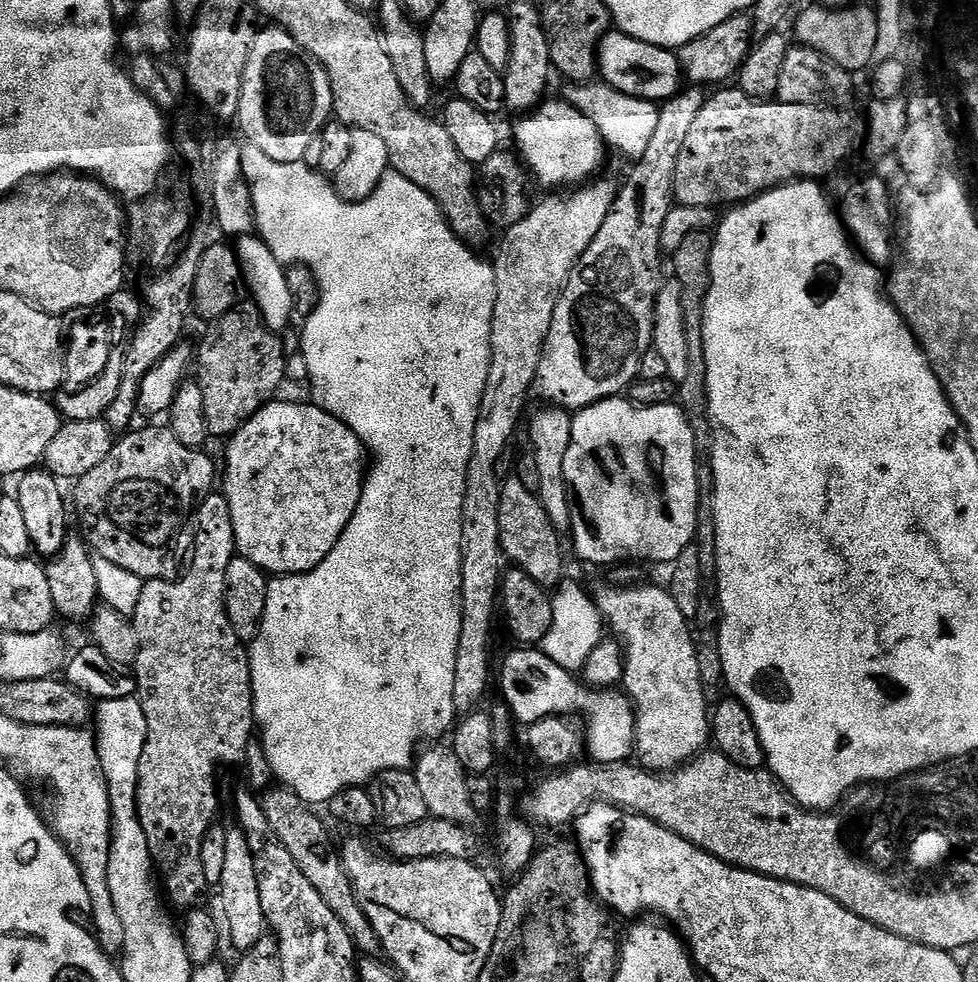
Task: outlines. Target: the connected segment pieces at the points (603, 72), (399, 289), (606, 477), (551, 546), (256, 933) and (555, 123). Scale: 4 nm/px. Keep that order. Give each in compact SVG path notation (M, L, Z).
M610 30L601 38L596 62L599 79L627 96L663 102L682 88L680 57L675 51L642 42L619 30Z
M245 143L241 147L240 157L242 158L242 174L252 191L252 205L254 206L254 214L256 215L255 231L264 239L266 246L270 246L274 258L278 258L286 266L304 265L309 268L319 288L319 300L313 311L303 321L305 322L304 333L300 336L300 348L304 351L304 368L308 371L309 382L312 383L311 403L317 404L322 410L326 410L334 418L338 418L346 426L350 426L350 430L354 430L354 434L358 434L358 438L370 453L371 463L372 460L376 463L373 468L371 465L367 469L362 498L358 502L358 506L354 510L354 514L350 518L350 522L346 526L342 538L338 538L334 550L330 550L328 557L314 570L303 572L297 576L276 578L269 583L268 593L266 594L266 610L260 623L260 632L256 635L255 640L251 641L248 654L250 670L252 671L252 705L254 706L254 714L256 715L256 728L258 729L259 739L260 736L264 739L262 754L269 760L273 777L283 787L289 788L294 794L298 794L298 798L302 798L305 804L309 806L317 806L316 804L324 806L327 805L330 798L334 798L334 794L338 794L347 788L359 788L367 785L369 783L367 780L374 779L379 772L389 772L389 774L392 774L397 770L411 769L418 755L418 749L421 747L420 740L426 739L427 736L436 736L439 732L446 731L448 727L449 731L458 716L456 707L454 706L454 662L456 661L456 651L458 650L458 638L462 634L462 502L466 498L466 474L468 473L470 458L474 450L474 430L478 422L482 394L486 390L486 378L490 370L490 362L492 361L492 319L494 318L494 302L496 301L496 283L494 282L494 270L491 263L487 259L484 261L476 253L479 251L473 250L460 237L454 234L454 230L448 224L448 219L441 214L440 207L434 202L434 198L430 198L430 194L426 194L426 190L414 186L414 182L399 179L396 173L391 170L384 175L382 182L378 182L378 186L374 190L374 194L370 194L370 198L349 202L337 194L333 181L329 177L321 174L319 171L307 168L302 162L299 164L274 162L270 158L266 158L266 154L262 154L262 150L258 150L258 146L250 143Z
M609 398L606 400L599 400L597 404L592 404L588 408L579 409L572 417L572 441L570 442L570 450L566 450L566 466L564 473L566 474L566 482L568 483L568 495L572 502L572 526L570 529L570 537L576 543L576 552L584 560L589 560L592 564L612 564L611 566L620 566L625 562L636 562L632 560L649 560L652 564L671 565L684 552L689 551L693 547L693 540L695 538L695 523L698 515L698 483L697 475L695 474L695 466L698 459L698 449L696 446L696 435L690 426L688 417L684 415L684 409L677 406L675 403L659 404L658 406L650 406L649 408L637 406L624 398Z
M509 478L500 485L498 530L505 557L515 567L530 574L534 582L538 582L545 590L552 590L565 579L564 552L560 549L561 533L550 522L540 497L533 489L522 486L518 478Z
M238 826L226 830L225 865L218 885L220 902L228 924L228 932L233 946L239 953L246 953L266 934L267 920L262 910L260 880L257 878L257 866L250 850L245 832Z
M545 99L517 120L520 121L516 124L515 151L531 179L548 188L544 190L568 190L591 181L597 175L595 172L599 170L606 153L604 139L596 127L567 99Z

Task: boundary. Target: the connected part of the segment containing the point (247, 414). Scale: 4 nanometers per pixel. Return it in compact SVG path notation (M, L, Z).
M241 302L230 314L222 314L222 318L211 321L207 325L208 333L200 344L200 356L195 357L195 367L200 367L198 383L202 390L202 399L206 405L206 426L213 437L231 438L258 409L264 407L277 395L280 383L288 372L288 356L284 353L284 344L277 333L271 332L251 302Z

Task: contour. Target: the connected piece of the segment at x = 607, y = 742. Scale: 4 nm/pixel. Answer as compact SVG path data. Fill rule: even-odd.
M520 646L498 664L503 703L521 725L533 724L547 716L579 717L586 729L586 752L595 763L622 764L633 755L636 743L636 709L620 690L590 688L576 680L571 671L558 666L539 647Z

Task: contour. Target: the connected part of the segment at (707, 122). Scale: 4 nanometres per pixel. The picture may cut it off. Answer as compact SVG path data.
M736 86L713 92L716 93L709 95L702 110L698 110L698 118L694 118L694 124L686 133L682 154L678 154L678 164L672 179L672 195L675 203L682 206L714 209L719 209L720 204L739 206L745 200L752 200L760 193L779 188L782 184L798 180L823 181L823 176L834 175L847 162L856 144L864 144L866 140L863 118L856 116L852 120L851 114L844 112L848 110L831 110L826 106L812 104L765 102L747 96Z

